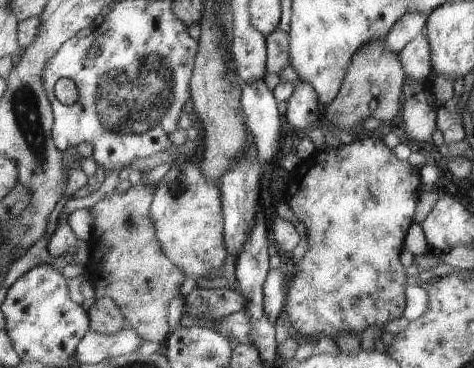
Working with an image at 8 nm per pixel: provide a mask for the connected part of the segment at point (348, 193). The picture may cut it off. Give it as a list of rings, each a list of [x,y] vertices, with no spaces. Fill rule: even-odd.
[[[376,138],[353,140],[350,144],[340,144],[337,148],[318,151],[314,156],[301,160],[294,171],[288,173],[285,181],[284,201],[293,211],[296,219],[306,227],[308,239],[308,250],[304,256],[294,264],[290,281],[292,281],[287,293],[285,312],[289,319],[292,331],[299,341],[317,342],[320,337],[336,337],[339,331],[356,334],[360,337],[368,327],[372,325],[382,327],[394,319],[403,317],[407,306],[408,274],[410,269],[400,263],[402,248],[405,247],[405,239],[410,227],[415,222],[418,200],[422,192],[422,181],[420,181],[420,167],[414,167],[406,161],[402,161],[392,153],[390,147],[384,145],[384,141]]]

